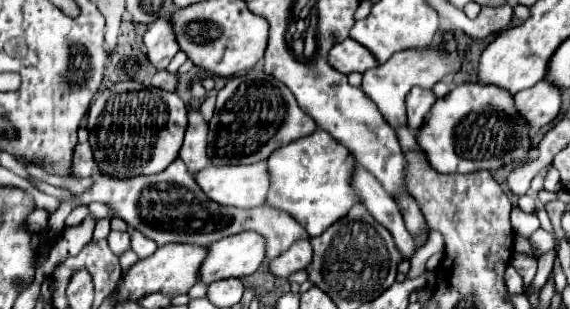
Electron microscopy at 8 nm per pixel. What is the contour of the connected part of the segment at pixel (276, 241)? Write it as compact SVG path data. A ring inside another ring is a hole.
M176 159L166 171L160 171L156 175L138 175L128 179L118 177L106 177L106 173L96 171L92 175L92 185L82 195L72 193L72 199L60 199L58 209L50 215L48 229L50 233L60 233L64 229L64 221L70 215L70 211L80 203L110 203L118 217L124 219L128 225L132 225L136 231L146 235L148 239L154 239L158 245L166 243L194 243L194 245L212 245L218 239L224 239L226 235L234 235L240 231L256 231L266 237L268 247L266 255L268 259L276 259L284 249L290 249L294 241L310 239L308 233L304 233L304 227L290 217L288 213L280 209L272 209L270 205L254 207L254 209L236 209L236 207L224 207L216 201L210 201L200 185L196 185L196 179L192 173L188 173L184 161Z

